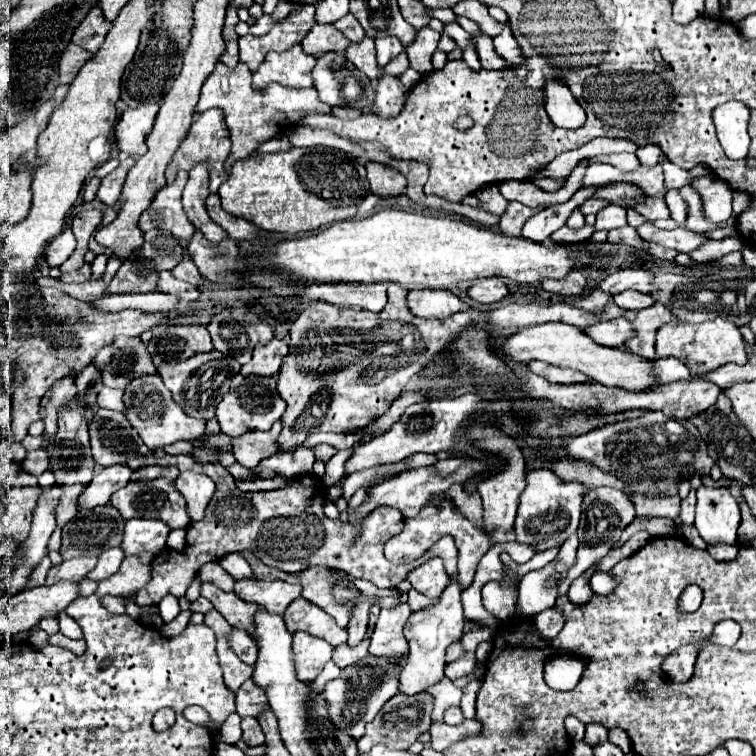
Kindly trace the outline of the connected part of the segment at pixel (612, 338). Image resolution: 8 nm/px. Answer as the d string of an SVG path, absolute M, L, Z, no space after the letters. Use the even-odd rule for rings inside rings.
M616 318L616 320L606 320L588 326L586 334L602 346L618 346L624 344L628 338L632 338L634 330L626 318Z

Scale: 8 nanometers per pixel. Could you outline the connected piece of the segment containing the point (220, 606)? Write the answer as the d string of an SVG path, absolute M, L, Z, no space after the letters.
M202 582L202 590L200 594L204 598L208 598L214 608L234 626L234 628L242 628L246 632L252 632L252 618L254 612L258 610L256 604L246 604L244 600L240 600L236 596L236 592L224 592L220 590L216 584L212 582Z

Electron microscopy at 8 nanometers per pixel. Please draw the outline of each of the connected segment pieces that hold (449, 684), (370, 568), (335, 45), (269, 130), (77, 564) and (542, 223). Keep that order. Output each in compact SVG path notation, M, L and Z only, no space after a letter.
M442 680L436 686L430 686L426 692L430 692L434 696L434 712L432 712L432 720L434 722L444 722L444 712L450 706L460 706L462 688L456 688L452 680Z
M312 474L290 478L284 488L268 490L268 492L242 492L236 486L232 476L220 476L216 480L216 492L206 508L206 516L200 522L192 522L188 526L186 548L184 552L162 550L152 560L152 580L134 596L138 606L156 606L166 594L176 598L184 596L192 578L200 570L202 564L212 562L214 558L224 558L230 552L250 550L264 564L296 574L310 566L328 566L336 570L344 570L350 576L370 580L378 588L396 588L406 572L427 562L430 558L440 557L444 560L446 572L456 576L456 544L452 536L442 538L428 549L422 557L408 564L392 564L384 556L386 542L402 530L404 516L400 516L394 508L376 508L372 516L366 516L360 526L344 524L340 520L328 520L324 516L324 496L326 486L322 480L316 480Z
M316 24L302 40L304 52L312 56L318 56L324 52L342 52L348 44L350 40L334 26L328 26L328 24Z
M218 62L214 72L206 78L200 94L200 102L196 106L196 112L204 112L204 108L222 108L226 112L226 124L230 130L232 150L228 154L228 160L224 162L224 170L230 172L232 164L236 160L242 160L250 156L258 144L262 144L268 138L280 136L284 132L290 132L296 122L310 114L310 112L330 112L332 108L318 100L318 92L314 88L286 88L280 84L268 84L262 90L252 88L252 74L246 64L238 64L234 70L226 68L226 64Z
M78 556L72 560L64 560L62 564L50 568L46 584L54 584L60 580L82 580L96 566L96 560L96 556Z
M594 186L592 188L580 188L568 202L540 210L538 214L534 214L524 224L522 236L528 238L528 240L534 240L534 242L544 242L554 230L558 230L558 228L562 228L566 224L568 216L572 214L572 210L576 206L584 204L592 196L592 190L596 190L596 188Z

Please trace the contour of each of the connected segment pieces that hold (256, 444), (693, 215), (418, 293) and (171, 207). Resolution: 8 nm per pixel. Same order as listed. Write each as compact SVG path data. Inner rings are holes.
M278 420L274 428L270 428L268 432L246 432L238 438L232 438L234 458L246 468L256 468L260 460L280 452L280 448L276 448L280 430L282 430L282 420Z
M684 186L680 190L682 198L688 202L688 220L684 226L688 226L690 230L694 232L710 232L714 228L730 228L730 226L736 226L736 218L730 218L726 222L712 222L706 218L704 214L704 208L702 208L702 196L698 192L694 192L692 186Z
M410 290L408 306L412 314L422 318L448 318L454 312L468 310L468 306L450 290Z
M178 172L176 180L168 186L164 186L154 202L150 204L150 208L140 216L140 230L152 230L152 228L160 228L160 230L168 230L178 238L190 240L194 234L194 226L192 222L186 218L182 204L180 204L180 196L182 190L188 182L188 172Z

